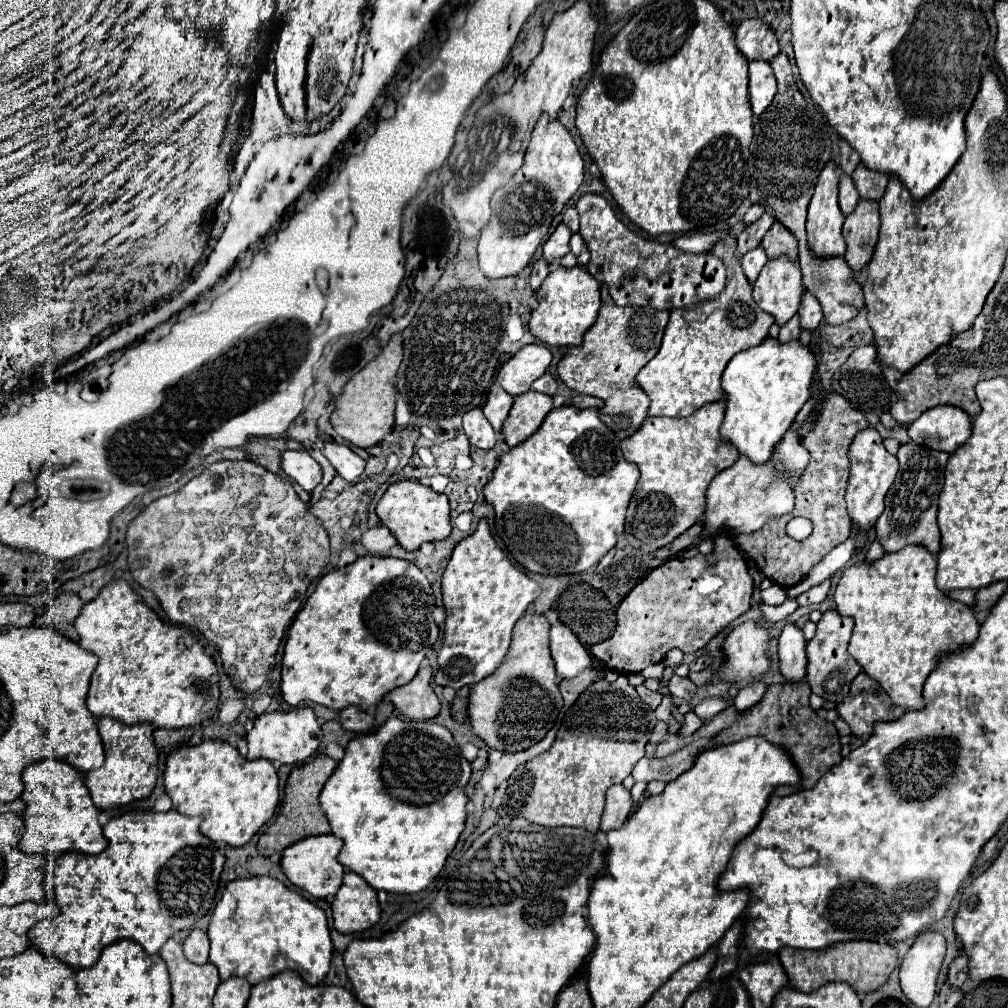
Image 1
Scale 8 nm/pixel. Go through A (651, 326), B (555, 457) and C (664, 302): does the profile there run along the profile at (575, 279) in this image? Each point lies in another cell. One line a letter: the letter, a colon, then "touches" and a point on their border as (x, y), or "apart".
A: touches (593, 323)
B: apart
C: touches (592, 276)

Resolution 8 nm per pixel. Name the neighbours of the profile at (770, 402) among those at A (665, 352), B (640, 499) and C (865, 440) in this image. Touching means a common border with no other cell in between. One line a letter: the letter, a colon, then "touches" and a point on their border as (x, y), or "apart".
A: touches (730, 360)
B: touches (719, 433)
C: apart

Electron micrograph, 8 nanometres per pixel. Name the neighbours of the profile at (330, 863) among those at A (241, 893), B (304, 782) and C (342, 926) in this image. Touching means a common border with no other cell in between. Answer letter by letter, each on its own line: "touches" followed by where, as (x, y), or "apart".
A: touches (303, 893)
B: touches (305, 837)
C: touches (341, 883)

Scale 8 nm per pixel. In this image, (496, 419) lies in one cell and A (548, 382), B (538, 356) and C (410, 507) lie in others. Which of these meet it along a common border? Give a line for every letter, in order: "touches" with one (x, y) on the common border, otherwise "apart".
A: apart
B: touches (503, 388)
C: apart

